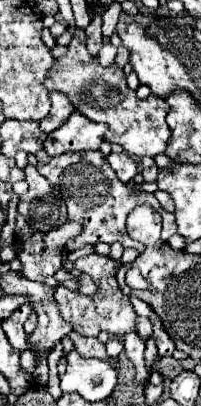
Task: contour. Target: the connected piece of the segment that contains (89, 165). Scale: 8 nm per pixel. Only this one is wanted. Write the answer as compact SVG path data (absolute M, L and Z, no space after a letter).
M39 150L35 156L39 162L37 164L39 174L43 174L55 186L55 190L61 194L63 202L67 204L69 220L79 222L83 226L83 232L77 238L73 238L71 242L67 242L67 246L65 246L67 250L77 250L77 248L83 248L85 244L95 246L99 242L105 242L105 244L121 242L125 248L135 248L135 250L143 252L143 244L129 238L129 234L125 230L127 214L139 204L151 204L163 216L161 238L165 242L177 232L175 216L171 212L165 212L153 194L147 194L147 192L141 192L139 196L129 194L129 186L117 178L113 168L109 168L103 152L99 152L99 150L69 152L69 154L61 154L61 156L53 158L45 150Z

